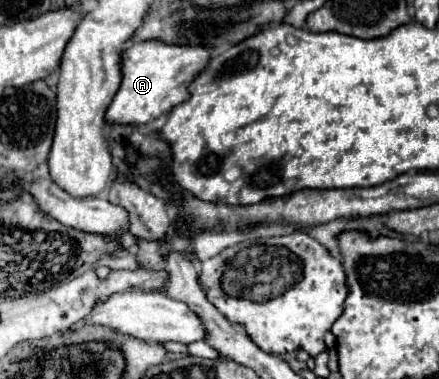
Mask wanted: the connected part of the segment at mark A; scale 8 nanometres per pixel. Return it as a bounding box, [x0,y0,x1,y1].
[105,41,209,125]

